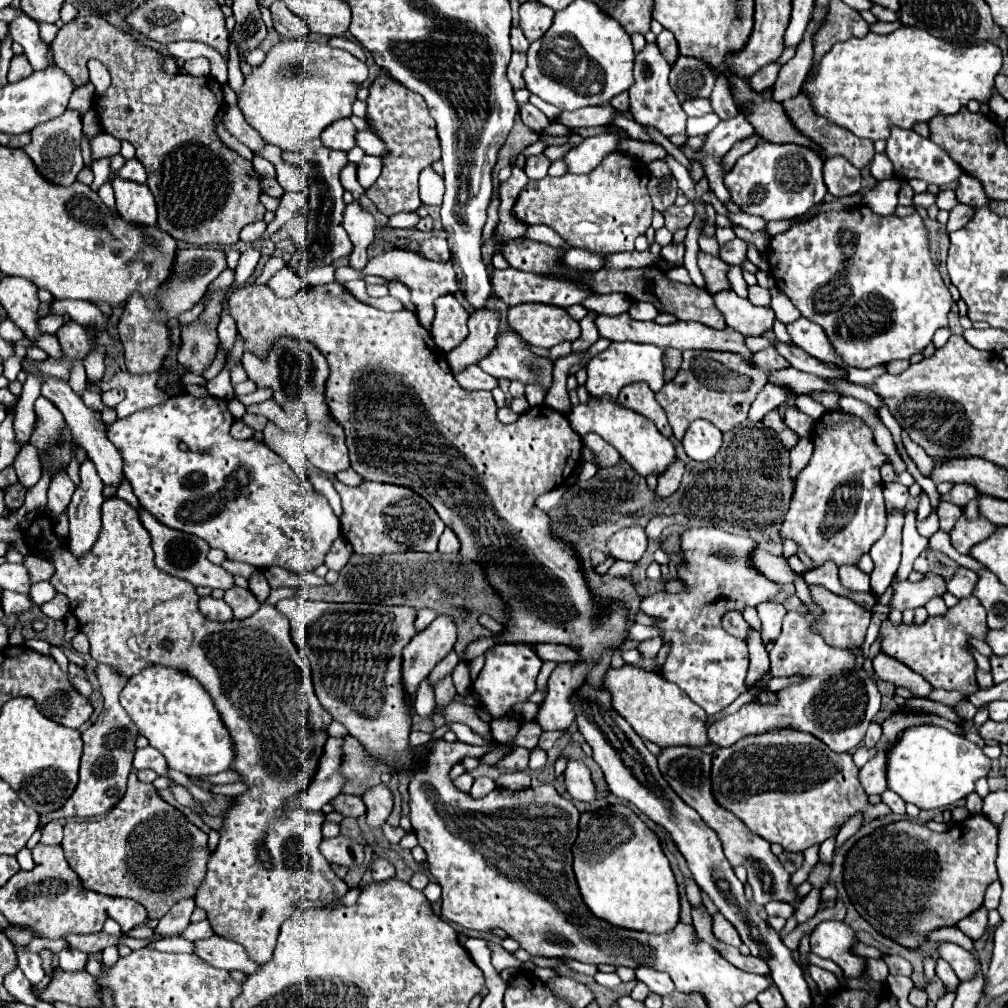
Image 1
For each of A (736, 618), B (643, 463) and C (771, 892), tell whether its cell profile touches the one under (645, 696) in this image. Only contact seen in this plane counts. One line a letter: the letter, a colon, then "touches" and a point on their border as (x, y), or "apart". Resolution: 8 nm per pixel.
A: apart
B: apart
C: touches (682, 745)

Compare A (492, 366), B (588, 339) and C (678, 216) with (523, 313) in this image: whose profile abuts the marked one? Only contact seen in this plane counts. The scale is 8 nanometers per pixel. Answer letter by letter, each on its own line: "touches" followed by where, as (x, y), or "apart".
A: touches (520, 336)
B: touches (580, 332)
C: apart

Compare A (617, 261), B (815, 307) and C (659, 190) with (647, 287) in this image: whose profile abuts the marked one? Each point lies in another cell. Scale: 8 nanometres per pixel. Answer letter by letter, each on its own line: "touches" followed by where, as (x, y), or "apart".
A: touches (629, 268)
B: apart
C: apart

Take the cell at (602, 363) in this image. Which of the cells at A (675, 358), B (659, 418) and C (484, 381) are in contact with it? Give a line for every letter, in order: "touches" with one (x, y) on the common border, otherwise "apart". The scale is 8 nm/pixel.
A: touches (665, 366)
B: touches (636, 381)
C: apart

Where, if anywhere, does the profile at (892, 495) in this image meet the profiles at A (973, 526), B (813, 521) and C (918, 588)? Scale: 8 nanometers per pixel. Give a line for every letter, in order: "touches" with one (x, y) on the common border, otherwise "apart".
A: apart
B: touches (884, 499)
C: apart

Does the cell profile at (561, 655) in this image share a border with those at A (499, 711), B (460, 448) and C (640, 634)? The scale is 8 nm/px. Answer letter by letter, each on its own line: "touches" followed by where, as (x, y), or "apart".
A: touches (537, 654)
B: touches (564, 644)
C: apart

